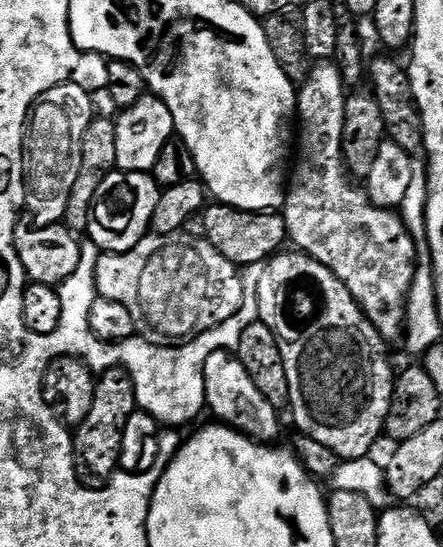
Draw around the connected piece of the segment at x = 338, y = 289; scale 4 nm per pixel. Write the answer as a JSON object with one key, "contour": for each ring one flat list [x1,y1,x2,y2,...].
{"contour":[[277,252,273,254,267,262,259,267,258,277,256,278,256,299,258,300,259,321,264,322,266,328,270,328,270,332,274,332,274,336,278,339,278,348,282,352,282,364,286,364,286,384,290,384,287,409,292,410,292,422,300,429,299,433,303,437,318,440,318,444,330,448,330,452,334,452,337,459,367,458,373,453,371,451,372,445,379,438,382,438,384,434,384,421,390,412,390,404,392,403,394,369,392,370,387,358,380,351,382,342,377,335,376,329,364,317,360,305,350,296,346,284,342,284,342,280,338,280,338,276,334,276,334,272,330,272,330,268,318,264,318,260,314,260,308,254,299,252,284,253]]}

